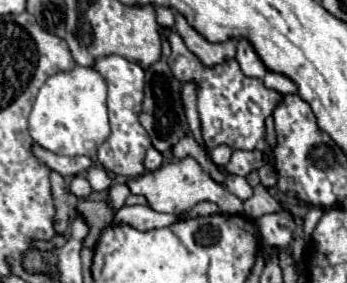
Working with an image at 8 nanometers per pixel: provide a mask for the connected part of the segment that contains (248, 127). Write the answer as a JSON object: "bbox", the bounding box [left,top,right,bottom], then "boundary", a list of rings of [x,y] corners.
{"bbox":[167,32,281,150],"boundary":[[[169,32],[167,40],[171,44],[169,66],[173,76],[181,82],[199,84],[199,116],[203,126],[203,140],[207,148],[215,148],[219,144],[227,144],[233,150],[265,150],[265,118],[275,110],[281,102],[281,94],[263,86],[263,80],[249,78],[241,72],[237,60],[227,60],[227,64],[219,64],[215,68],[199,66],[195,54],[191,54],[181,36],[177,32]]]}

